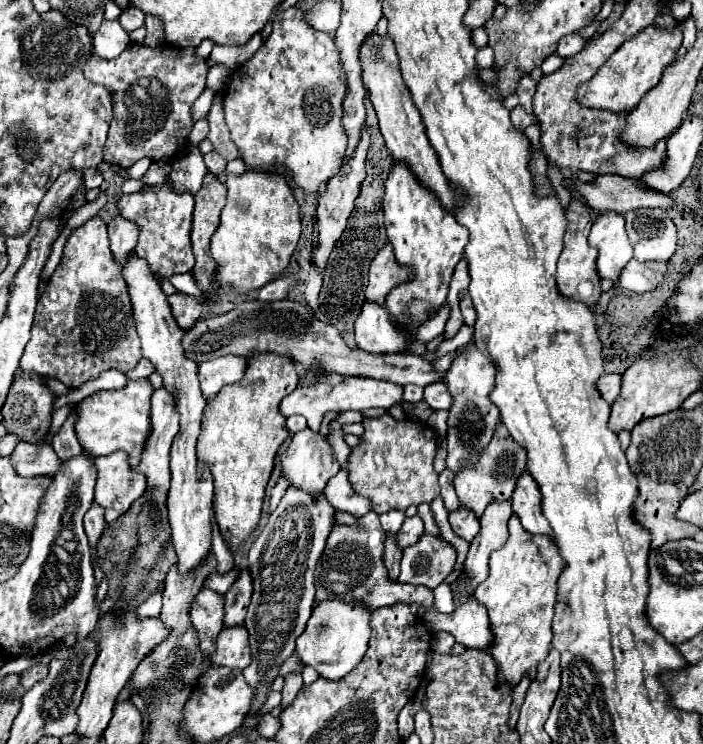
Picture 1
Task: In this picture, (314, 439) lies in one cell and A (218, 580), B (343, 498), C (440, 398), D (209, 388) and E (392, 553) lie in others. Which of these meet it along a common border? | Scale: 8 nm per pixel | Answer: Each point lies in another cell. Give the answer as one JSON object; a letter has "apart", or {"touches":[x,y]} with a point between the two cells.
{"A":"apart","B":{"touches":[329,478]},"C":"apart","D":"apart","E":"apart"}

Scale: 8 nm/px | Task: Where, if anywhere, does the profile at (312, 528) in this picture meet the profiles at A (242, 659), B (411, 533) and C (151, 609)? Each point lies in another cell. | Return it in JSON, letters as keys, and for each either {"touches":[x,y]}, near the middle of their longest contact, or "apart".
{"A":{"touches":[249,647]},"B":"apart","C":"apart"}

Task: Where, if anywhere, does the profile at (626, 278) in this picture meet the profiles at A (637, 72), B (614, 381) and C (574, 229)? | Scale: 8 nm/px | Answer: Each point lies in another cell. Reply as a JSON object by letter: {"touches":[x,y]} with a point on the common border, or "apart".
{"A":"apart","B":"apart","C":"apart"}

